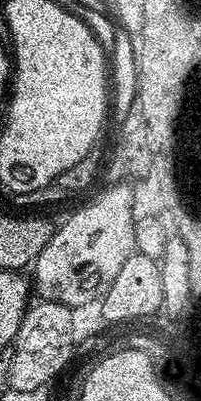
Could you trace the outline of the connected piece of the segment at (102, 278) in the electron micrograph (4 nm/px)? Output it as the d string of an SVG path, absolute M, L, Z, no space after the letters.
M111 185L108 186L108 191L103 191L96 197L92 203L87 203L84 207L79 207L63 224L58 224L58 227L54 230L53 238L47 243L45 249L41 249L41 253L36 257L33 264L33 272L35 271L35 283L33 279L33 287L39 290L38 298L40 300L55 300L57 302L64 303L69 308L79 309L86 303L102 300L104 293L109 289L109 285L113 285L113 281L117 281L117 273L121 273L121 265L125 265L125 261L136 250L135 246L135 222L136 216L131 215L131 195L123 188L123 185Z

